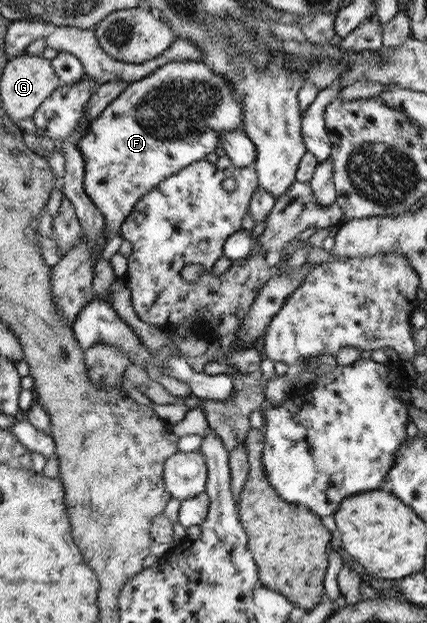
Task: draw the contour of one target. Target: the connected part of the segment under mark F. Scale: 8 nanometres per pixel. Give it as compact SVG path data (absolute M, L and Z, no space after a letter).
M201 61L164 64L152 75L130 82L127 89L110 102L98 118L93 118L77 137L77 147L85 164L84 190L105 218L106 226L120 235L123 221L133 213L137 202L145 194L193 162L205 159L217 146L221 146L222 133L235 130L243 132L243 112L241 98L233 94L231 82L216 75L212 67Z

